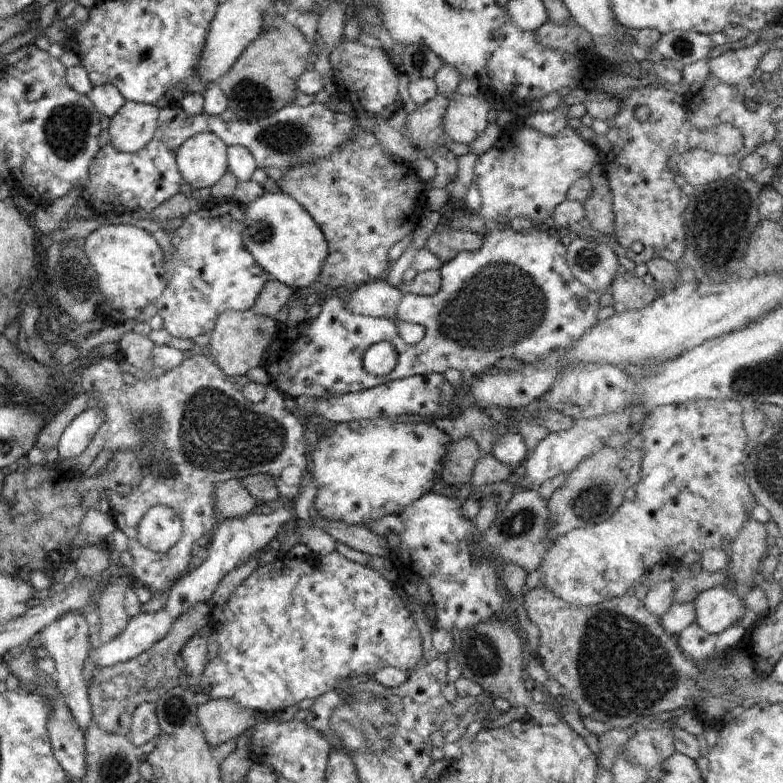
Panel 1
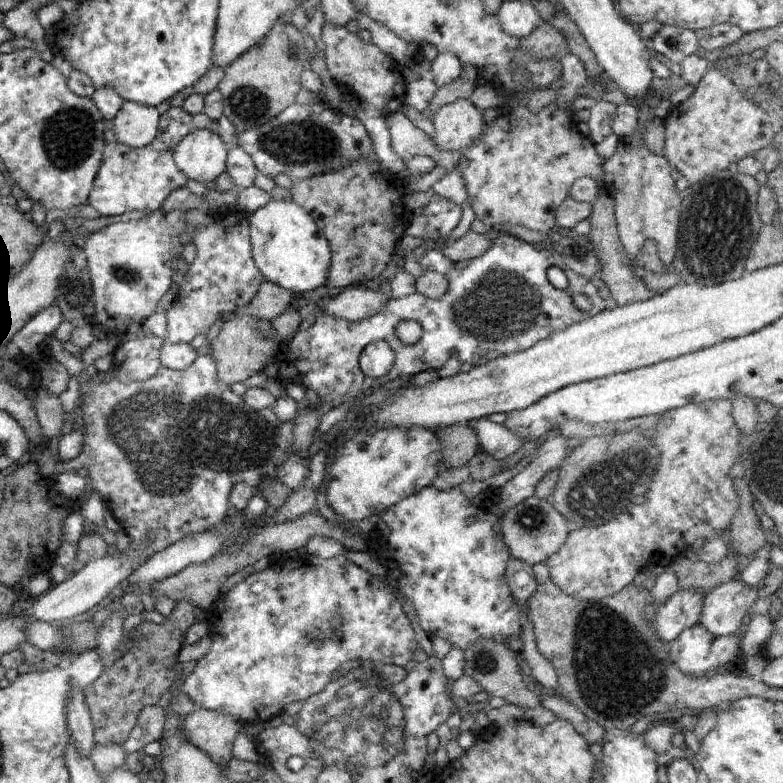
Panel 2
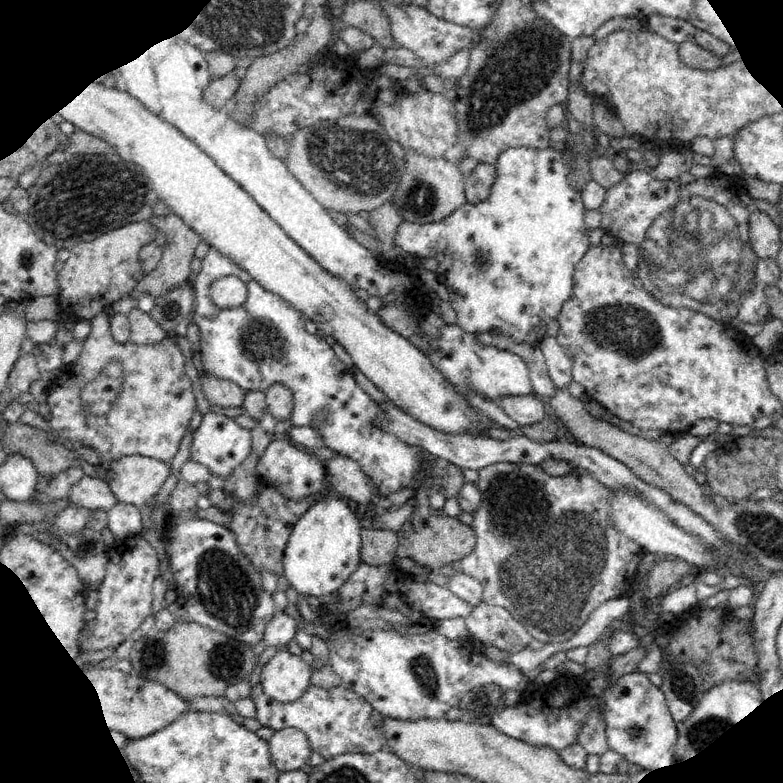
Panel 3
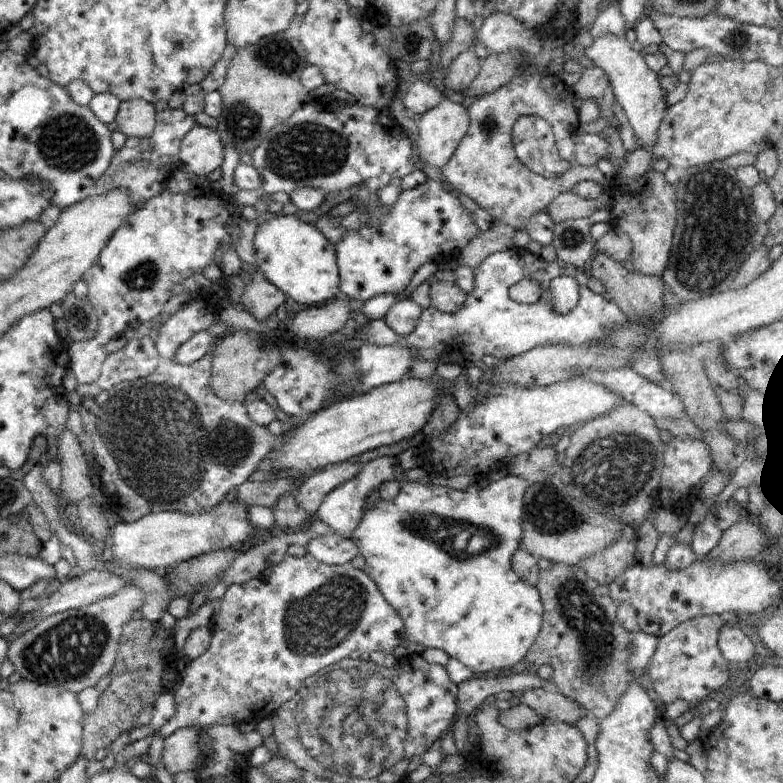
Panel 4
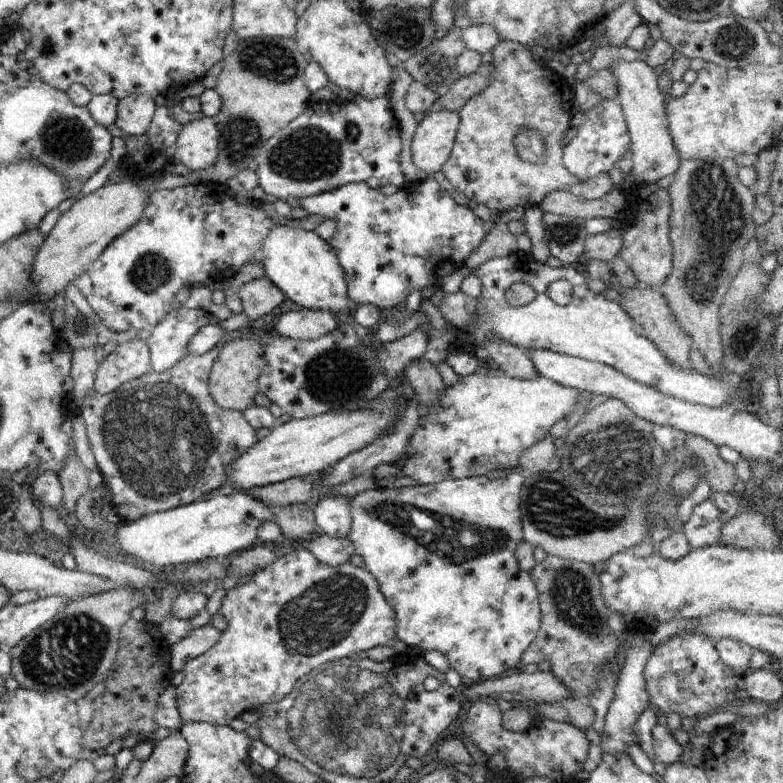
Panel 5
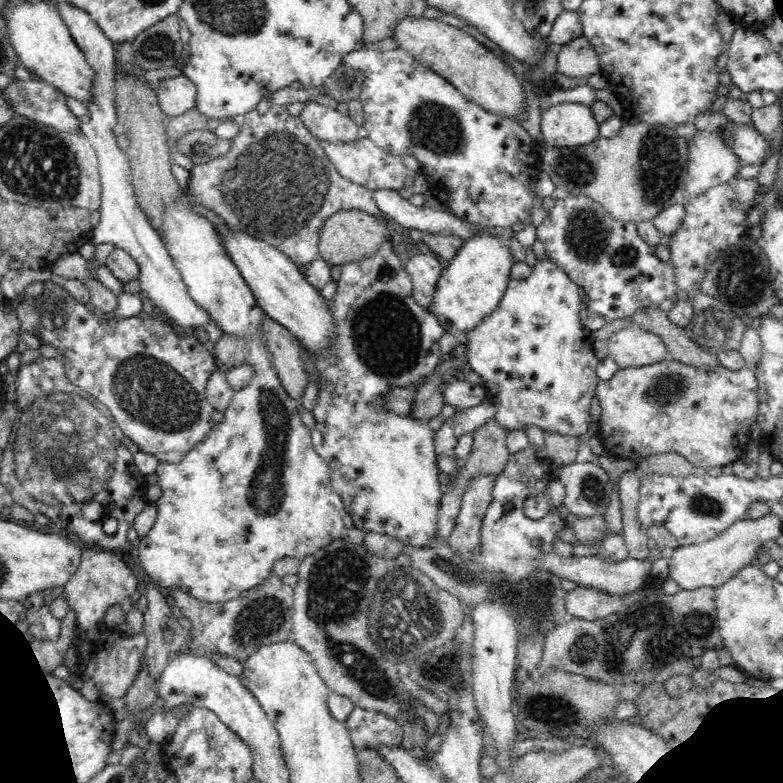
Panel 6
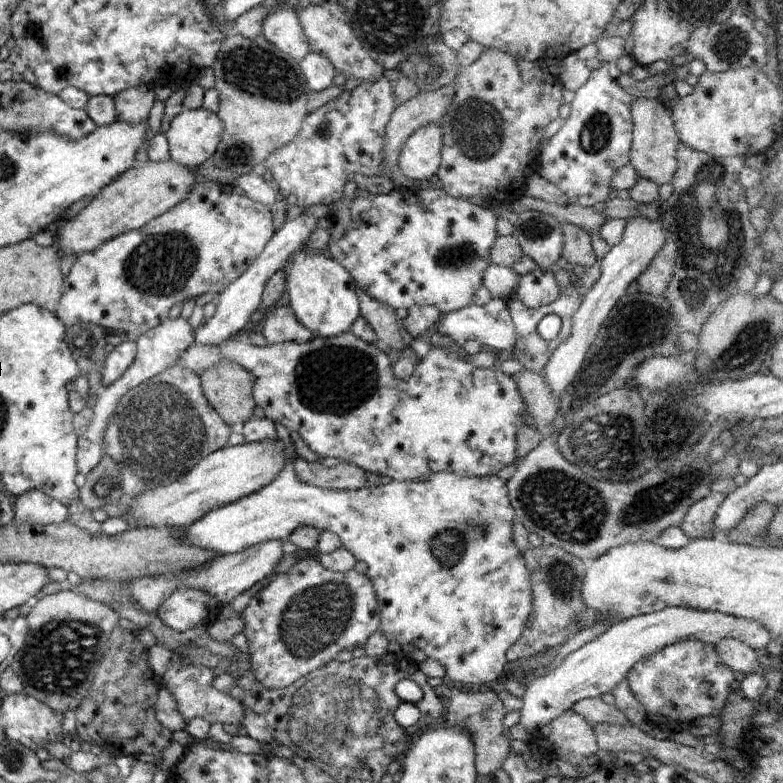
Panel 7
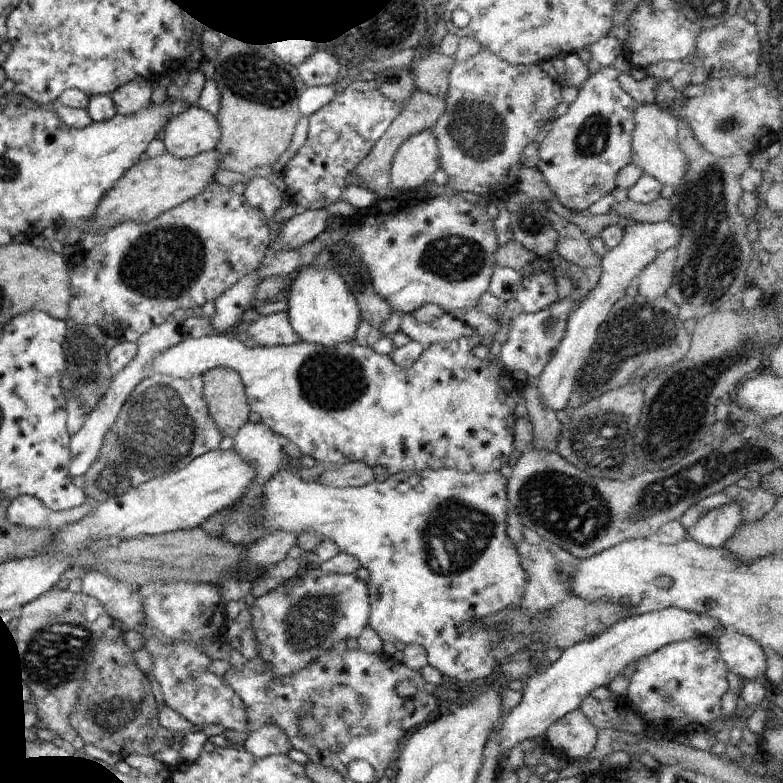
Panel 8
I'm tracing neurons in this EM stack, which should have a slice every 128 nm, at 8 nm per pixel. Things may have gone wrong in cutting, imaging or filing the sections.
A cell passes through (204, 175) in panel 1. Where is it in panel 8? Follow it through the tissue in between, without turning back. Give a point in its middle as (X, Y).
(194, 132)

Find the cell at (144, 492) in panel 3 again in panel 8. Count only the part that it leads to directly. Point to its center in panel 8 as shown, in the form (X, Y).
(415, 163)

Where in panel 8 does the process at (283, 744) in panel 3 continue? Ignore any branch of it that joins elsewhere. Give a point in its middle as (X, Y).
(134, 97)

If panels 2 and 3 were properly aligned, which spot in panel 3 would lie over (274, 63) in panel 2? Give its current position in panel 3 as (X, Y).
(169, 661)

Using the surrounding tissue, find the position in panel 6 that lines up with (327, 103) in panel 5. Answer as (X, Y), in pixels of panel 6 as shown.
(645, 239)

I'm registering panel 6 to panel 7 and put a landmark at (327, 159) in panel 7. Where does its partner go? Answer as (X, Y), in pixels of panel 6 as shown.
(592, 257)

